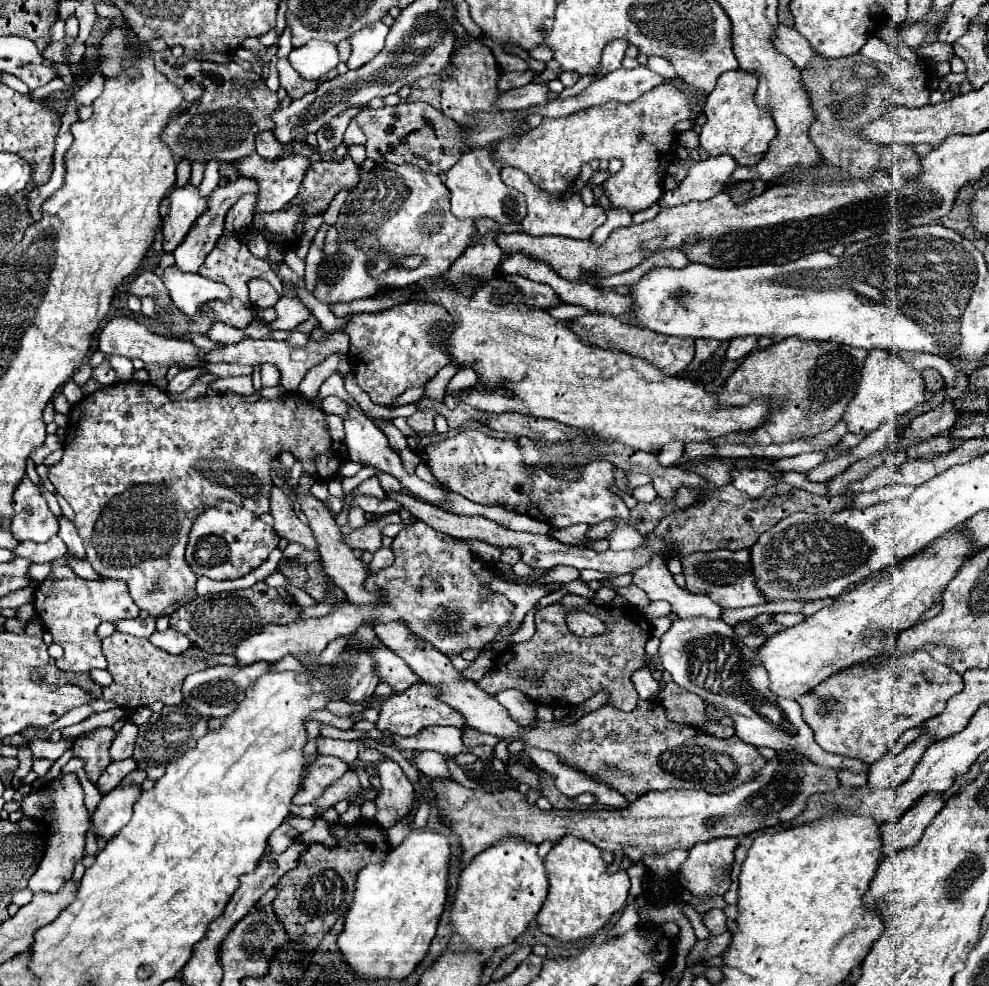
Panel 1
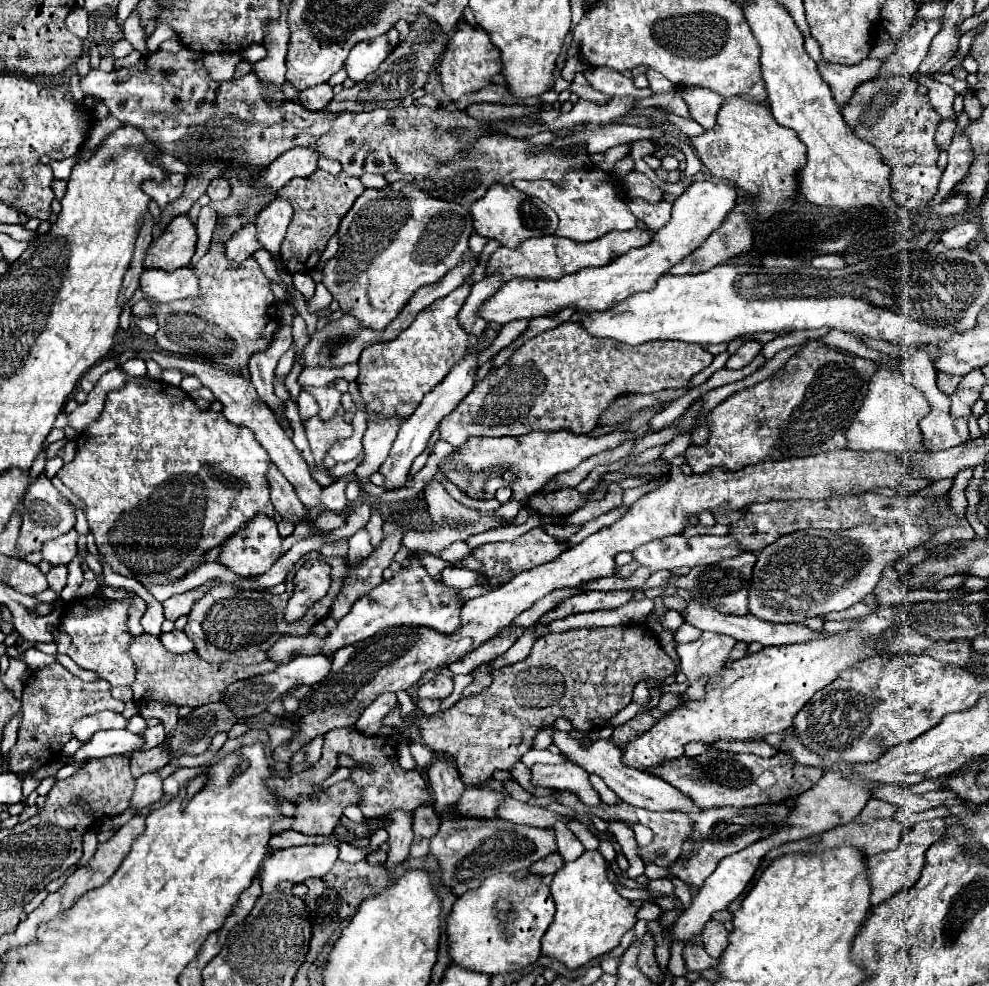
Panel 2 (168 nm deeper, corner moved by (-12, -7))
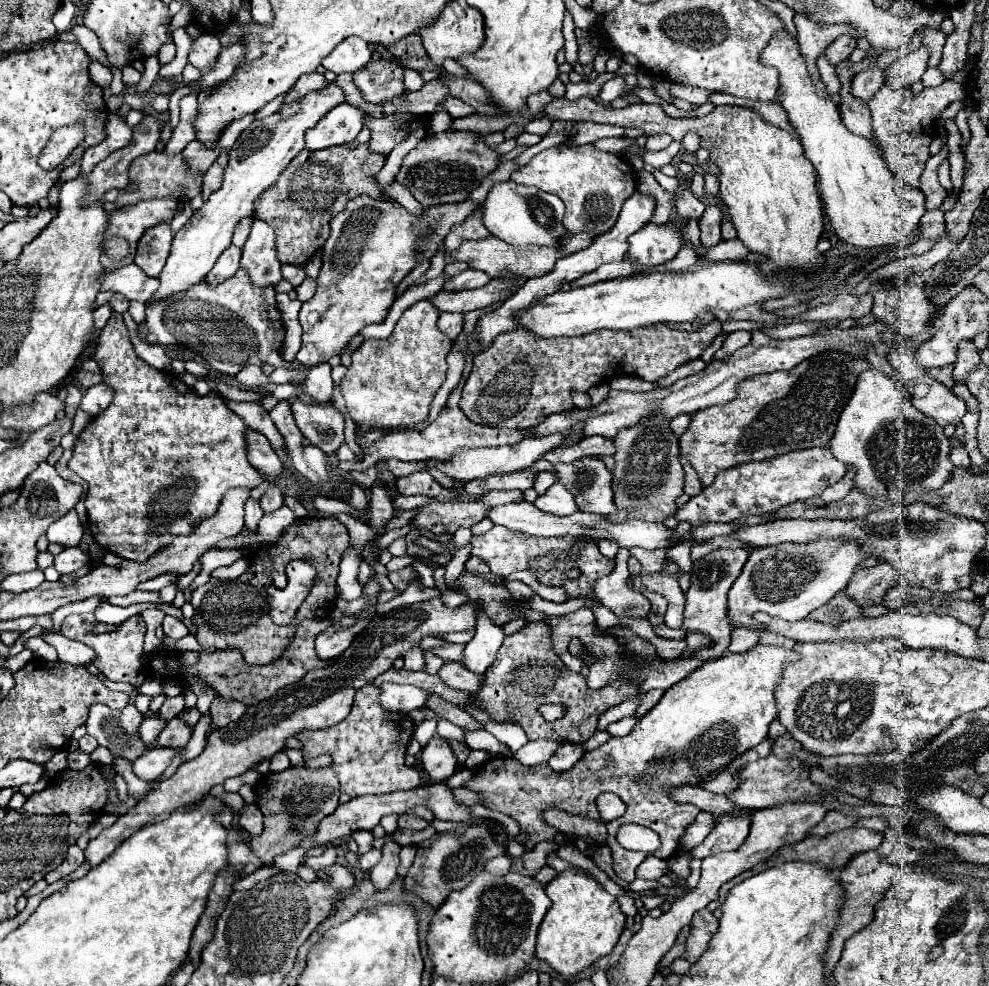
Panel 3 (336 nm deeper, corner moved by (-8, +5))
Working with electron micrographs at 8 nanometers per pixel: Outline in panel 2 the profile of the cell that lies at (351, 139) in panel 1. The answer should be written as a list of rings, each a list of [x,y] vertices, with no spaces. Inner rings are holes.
[[[316,170],[308,178],[290,180],[278,192],[280,198],[290,200],[292,206],[294,206],[294,216],[292,216],[290,226],[288,226],[286,238],[282,242],[282,248],[280,248],[282,264],[284,264],[284,268],[290,274],[296,274],[296,272],[310,274],[316,268],[316,264],[320,262],[320,256],[322,256],[328,240],[336,234],[338,224],[342,222],[342,216],[346,216],[346,212],[352,208],[354,200],[364,190],[366,188],[364,188],[364,184],[362,184],[359,177],[350,176],[344,171],[333,175],[324,170]]]

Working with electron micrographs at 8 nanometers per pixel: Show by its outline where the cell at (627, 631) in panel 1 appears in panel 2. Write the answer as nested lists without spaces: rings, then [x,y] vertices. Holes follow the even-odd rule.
[[[634,622],[610,628],[576,628],[540,636],[526,660],[494,670],[492,684],[488,688],[468,698],[460,698],[446,712],[436,712],[430,716],[416,714],[412,722],[418,726],[420,736],[428,748],[444,752],[458,760],[458,772],[466,786],[482,786],[492,778],[496,770],[510,770],[516,762],[520,762],[522,754],[530,750],[532,738],[540,730],[540,726],[552,724],[556,718],[564,716],[576,730],[590,732],[604,726],[608,718],[612,718],[632,702],[632,690],[638,682],[644,682],[648,678],[664,682],[674,674],[676,670],[672,658],[660,648],[648,626]]]

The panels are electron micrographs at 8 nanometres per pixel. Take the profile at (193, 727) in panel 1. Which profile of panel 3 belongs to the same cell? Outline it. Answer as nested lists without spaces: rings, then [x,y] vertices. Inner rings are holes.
[[[218,696],[212,706],[210,706],[210,714],[212,714],[212,722],[216,728],[224,728],[230,722],[236,722],[242,714],[246,712],[246,706],[234,700],[224,700],[222,696]]]

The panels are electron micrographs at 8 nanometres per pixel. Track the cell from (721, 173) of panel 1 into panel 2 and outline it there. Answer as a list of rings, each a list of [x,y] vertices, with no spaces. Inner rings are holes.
[[[714,178],[692,184],[674,202],[670,222],[654,234],[652,244],[626,252],[622,260],[614,260],[614,264],[606,264],[606,268],[580,268],[578,272],[562,276],[558,280],[512,278],[482,304],[478,314],[486,322],[508,324],[512,320],[522,318],[532,320],[538,316],[550,316],[564,308],[576,308],[582,312],[612,310],[628,296],[642,290],[652,290],[658,276],[666,274],[668,268],[672,268],[686,254],[696,250],[706,240],[706,236],[710,236],[710,232],[714,232],[726,220],[726,216],[732,212],[736,204],[736,198],[738,198],[736,188],[724,180]]]

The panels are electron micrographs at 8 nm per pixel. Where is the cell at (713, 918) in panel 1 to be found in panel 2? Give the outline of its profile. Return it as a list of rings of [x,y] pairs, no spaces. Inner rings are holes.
[[[708,920],[704,930],[702,930],[702,942],[704,942],[706,952],[710,956],[718,958],[726,950],[726,946],[728,946],[728,934],[730,932],[726,930],[726,926],[722,922]]]

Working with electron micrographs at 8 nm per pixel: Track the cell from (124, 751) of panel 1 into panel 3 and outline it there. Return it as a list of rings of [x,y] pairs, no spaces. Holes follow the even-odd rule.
[[[180,694],[180,696],[176,696],[176,698],[166,698],[166,702],[162,704],[158,716],[164,718],[164,720],[172,720],[172,718],[176,718],[180,712],[184,712],[184,710],[186,710],[186,706],[184,706],[184,696]]]

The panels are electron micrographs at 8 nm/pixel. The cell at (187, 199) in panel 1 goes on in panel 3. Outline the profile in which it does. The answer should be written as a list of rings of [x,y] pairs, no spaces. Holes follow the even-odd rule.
[[[158,224],[146,230],[144,236],[140,238],[134,262],[142,268],[142,272],[158,278],[170,254],[170,244],[172,244],[170,224]]]

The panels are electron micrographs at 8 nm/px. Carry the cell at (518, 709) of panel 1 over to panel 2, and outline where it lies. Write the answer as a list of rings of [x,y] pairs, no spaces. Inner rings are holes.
[[[544,726],[544,732],[550,732],[552,736],[552,744],[560,748],[560,754],[564,754],[572,764],[578,764],[580,768],[584,768],[590,774],[598,774],[610,790],[614,790],[624,802],[644,808],[644,810],[652,810],[652,812],[662,812],[662,810],[682,810],[682,812],[698,812],[698,808],[690,802],[690,798],[686,798],[682,792],[678,792],[676,788],[672,788],[668,782],[664,782],[662,778],[656,778],[648,772],[636,770],[636,768],[628,768],[622,762],[622,750],[616,748],[610,740],[596,740],[588,746],[582,746],[580,740],[572,738],[568,732],[560,732],[554,726]]]

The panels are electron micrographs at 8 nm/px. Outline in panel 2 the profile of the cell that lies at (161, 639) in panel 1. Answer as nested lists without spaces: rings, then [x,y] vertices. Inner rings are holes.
[[[172,630],[160,636],[160,642],[164,644],[164,648],[172,654],[186,654],[192,650],[192,642],[188,640],[188,636],[180,630]]]

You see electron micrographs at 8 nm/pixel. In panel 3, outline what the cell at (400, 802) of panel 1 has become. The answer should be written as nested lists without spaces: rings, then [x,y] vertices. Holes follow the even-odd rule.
[[[386,836],[388,842],[386,846],[382,848],[382,860],[368,870],[368,876],[370,876],[370,882],[374,884],[376,890],[386,890],[390,888],[390,884],[394,882],[396,878],[396,870],[398,870],[398,852],[400,852],[400,846],[392,840],[392,836]]]

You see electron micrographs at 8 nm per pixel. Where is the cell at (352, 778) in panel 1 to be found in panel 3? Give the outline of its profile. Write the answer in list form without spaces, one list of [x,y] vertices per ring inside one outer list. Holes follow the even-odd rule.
[[[290,766],[284,772],[264,774],[254,786],[254,794],[256,804],[264,814],[264,832],[258,838],[254,836],[250,842],[254,854],[262,860],[262,866],[272,868],[276,856],[288,852],[290,844],[302,844],[302,840],[306,840],[306,836],[314,832],[320,820],[334,812],[340,798],[340,784],[332,766],[318,770],[306,766]]]

